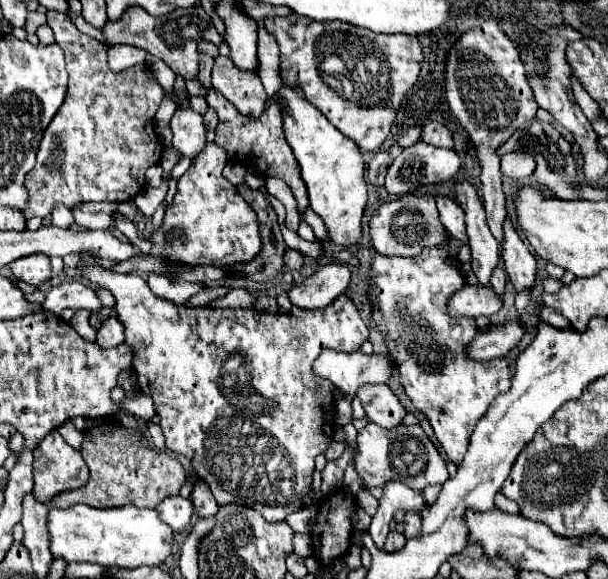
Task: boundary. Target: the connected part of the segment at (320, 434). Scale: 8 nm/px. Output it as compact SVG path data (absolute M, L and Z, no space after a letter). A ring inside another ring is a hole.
M89 251L81 253L79 265L77 269L97 287L111 291L111 295L115 297L115 311L117 311L117 319L121 321L123 329L125 329L125 345L131 347L133 351L133 369L137 375L137 383L139 383L139 391L143 395L149 395L155 403L155 413L161 419L161 429L165 435L165 445L171 453L175 455L183 455L191 461L193 471L197 473L197 477L205 483L209 483L209 489L213 493L213 497L217 499L219 505L227 505L227 503L237 503L237 505L247 505L253 507L255 511L259 511L267 521L285 521L289 513L293 513L293 509L303 507L303 495L307 495L311 491L311 475L315 471L315 457L325 453L331 439L333 439L333 413L335 413L335 385L329 383L327 379L319 377L313 371L313 361L321 355L323 349L335 349L335 351L357 351L363 341L369 339L369 329L365 325L365 321L359 315L359 309L355 307L355 303L345 297L339 295L333 303L329 303L323 309L301 309L301 307L291 307L289 313L265 313L265 311L255 311L255 309L209 309L209 307L179 307L169 299L157 297L147 281L139 275L131 275L131 273L115 273L107 267L103 267L99 263L99 259L95 255L91 255Z

